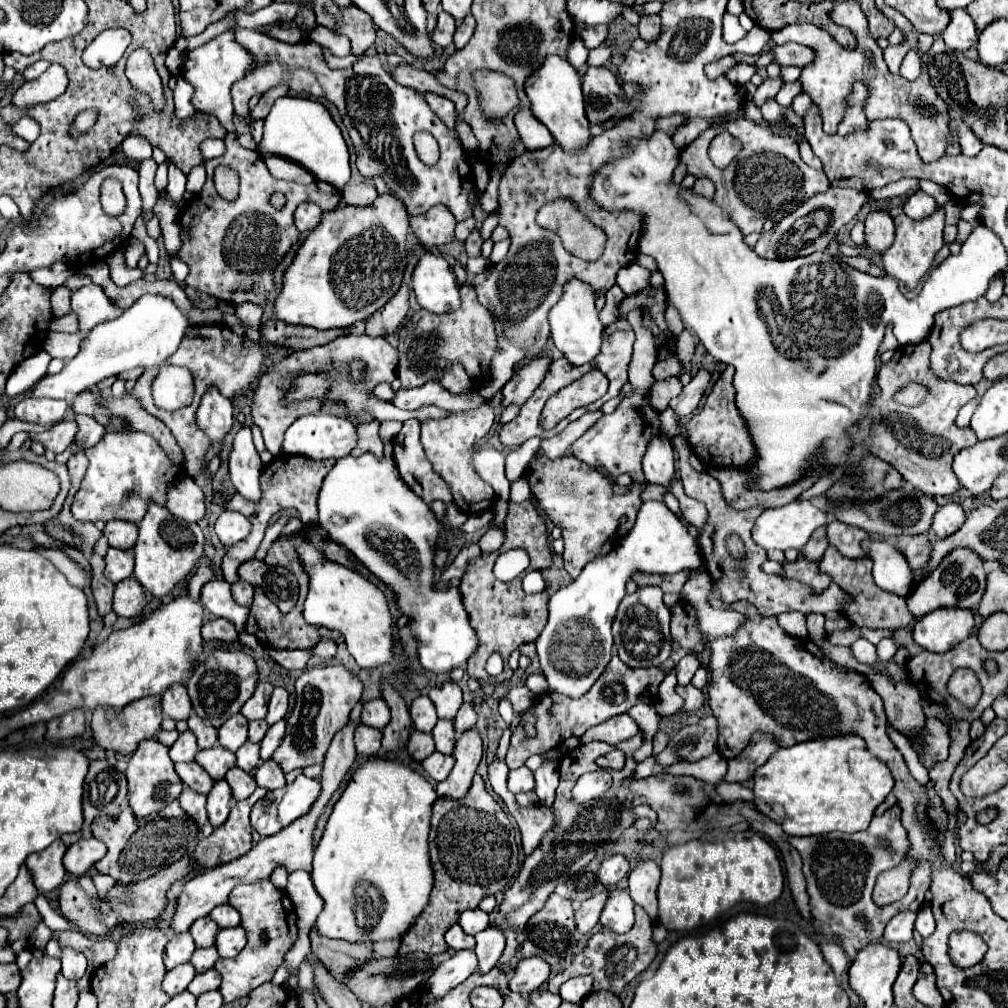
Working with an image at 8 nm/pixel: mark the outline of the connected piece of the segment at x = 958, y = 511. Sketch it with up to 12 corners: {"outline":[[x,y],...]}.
{"outline":[[944,504],[934,514],[938,538],[954,534],[964,522],[958,504]]}

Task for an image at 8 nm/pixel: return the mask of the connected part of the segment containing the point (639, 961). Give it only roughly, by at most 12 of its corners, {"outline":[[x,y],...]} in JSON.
{"outline":[[640,906],[630,932],[602,928],[564,972],[620,994],[656,956],[654,920]]}

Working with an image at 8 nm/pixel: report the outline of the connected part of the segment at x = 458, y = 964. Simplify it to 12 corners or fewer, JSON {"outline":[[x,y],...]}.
{"outline":[[460,950],[428,978],[434,998],[476,972],[476,954]]}

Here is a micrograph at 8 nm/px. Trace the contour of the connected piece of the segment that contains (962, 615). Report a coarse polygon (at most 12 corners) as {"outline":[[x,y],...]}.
{"outline":[[946,606],[918,620],[914,640],[944,652],[970,636],[974,610]]}

